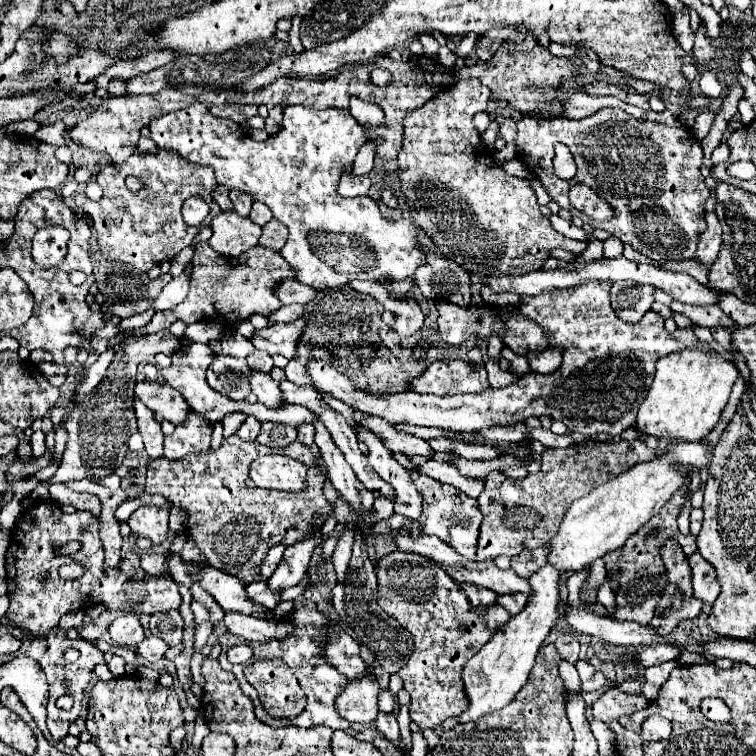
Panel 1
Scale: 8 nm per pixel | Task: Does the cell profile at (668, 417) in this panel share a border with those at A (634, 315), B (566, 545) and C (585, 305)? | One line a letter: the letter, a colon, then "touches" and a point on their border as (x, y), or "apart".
A: apart
B: touches (685, 441)
C: touches (651, 382)

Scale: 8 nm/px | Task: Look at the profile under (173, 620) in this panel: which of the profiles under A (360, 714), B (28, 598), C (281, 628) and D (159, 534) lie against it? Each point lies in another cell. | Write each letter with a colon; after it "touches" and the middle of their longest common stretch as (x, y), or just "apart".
A: apart
B: touches (164, 611)
C: apart
D: apart

